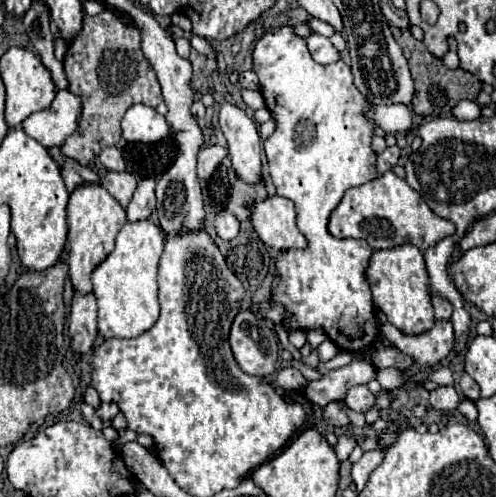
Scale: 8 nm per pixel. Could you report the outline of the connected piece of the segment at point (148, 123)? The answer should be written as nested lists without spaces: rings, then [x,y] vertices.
[[[133,105],[127,109],[121,121],[123,137],[131,143],[155,143],[167,137],[169,125],[163,115],[147,105]]]

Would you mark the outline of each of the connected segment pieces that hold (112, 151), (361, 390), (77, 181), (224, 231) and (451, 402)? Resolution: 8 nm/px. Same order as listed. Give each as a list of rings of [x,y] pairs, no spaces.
[[[105,147],[99,153],[99,159],[105,165],[105,169],[109,169],[109,171],[125,171],[125,161],[117,147]]]
[[[359,385],[359,387],[351,387],[351,391],[345,397],[345,403],[351,411],[361,411],[367,413],[373,403],[375,403],[375,395],[367,389],[367,385]]]
[[[49,147],[49,155],[59,165],[63,181],[67,185],[67,191],[73,191],[77,185],[83,185],[83,183],[89,183],[89,181],[99,181],[99,177],[89,167],[83,167],[75,159],[65,157],[61,153],[61,147]]]
[[[221,211],[217,217],[215,217],[215,229],[217,229],[217,235],[225,241],[233,239],[237,233],[239,233],[239,221],[233,213],[229,211]]]
[[[439,387],[439,389],[431,391],[429,403],[431,403],[431,409],[433,411],[449,413],[449,411],[455,411],[457,409],[459,395],[457,395],[457,391],[453,387]]]

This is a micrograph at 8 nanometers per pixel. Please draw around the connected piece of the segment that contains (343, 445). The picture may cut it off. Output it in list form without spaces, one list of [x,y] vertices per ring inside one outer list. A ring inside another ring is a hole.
[[[341,435],[341,437],[339,437],[337,449],[335,449],[339,463],[343,463],[343,461],[347,461],[347,459],[349,459],[349,455],[351,455],[353,447],[355,447],[355,439],[353,439],[351,435]]]

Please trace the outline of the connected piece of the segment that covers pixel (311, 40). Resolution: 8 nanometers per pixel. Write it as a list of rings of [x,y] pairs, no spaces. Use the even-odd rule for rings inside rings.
[[[311,33],[305,41],[307,41],[307,47],[309,47],[311,57],[317,63],[335,63],[339,59],[339,53],[331,47],[331,41],[327,37],[317,35],[317,33]]]

